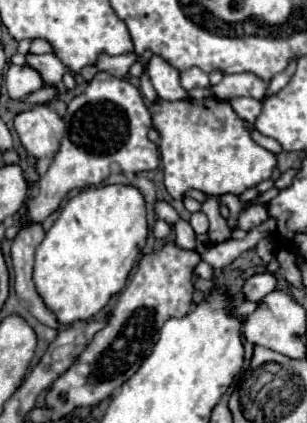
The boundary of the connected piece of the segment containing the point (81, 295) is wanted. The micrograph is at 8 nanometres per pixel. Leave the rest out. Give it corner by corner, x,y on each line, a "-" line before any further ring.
129,184
91,186
69,198
37,248
33,280
61,324
89,320
117,294
147,244
145,198

